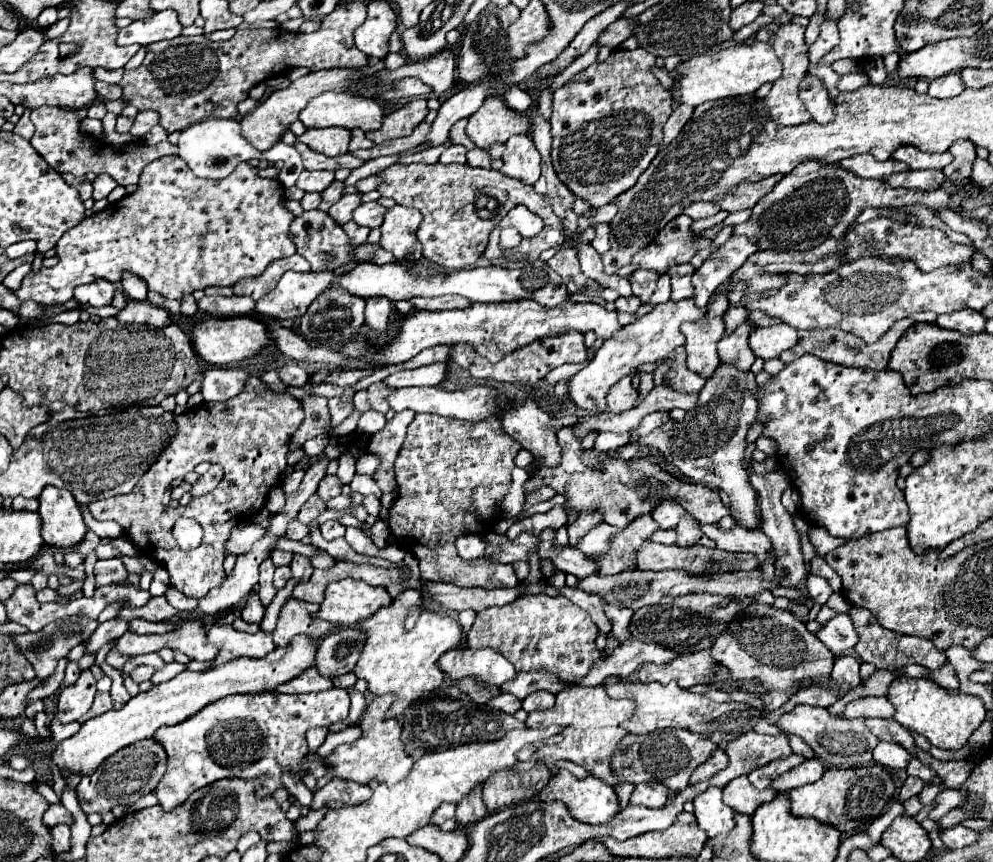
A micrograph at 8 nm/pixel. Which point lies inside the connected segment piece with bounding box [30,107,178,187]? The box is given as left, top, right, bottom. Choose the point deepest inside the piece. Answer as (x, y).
(58, 139)

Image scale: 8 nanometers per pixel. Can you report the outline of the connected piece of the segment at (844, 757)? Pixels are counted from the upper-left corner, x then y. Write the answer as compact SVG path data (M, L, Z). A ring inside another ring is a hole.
M796 705L790 713L782 715L776 725L788 733L800 735L812 747L812 751L822 763L838 769L868 765L872 761L872 751L878 745L878 739L870 733L870 729L864 725L862 719L840 719L830 715L824 707Z

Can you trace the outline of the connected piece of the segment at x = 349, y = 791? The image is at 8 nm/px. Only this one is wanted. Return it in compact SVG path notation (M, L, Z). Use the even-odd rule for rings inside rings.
M332 779L320 791L314 793L312 809L320 809L324 805L330 809L338 809L344 805L358 805L366 801L370 795L372 789L368 785L350 783L348 779Z

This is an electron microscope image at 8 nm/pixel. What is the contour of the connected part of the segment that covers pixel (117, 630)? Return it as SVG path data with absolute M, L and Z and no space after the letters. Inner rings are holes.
M110 619L106 623L100 623L98 629L82 643L84 645L84 653L86 655L94 655L102 645L106 645L112 639L116 639L118 635L124 635L126 631L128 631L128 621L122 621L122 619Z

